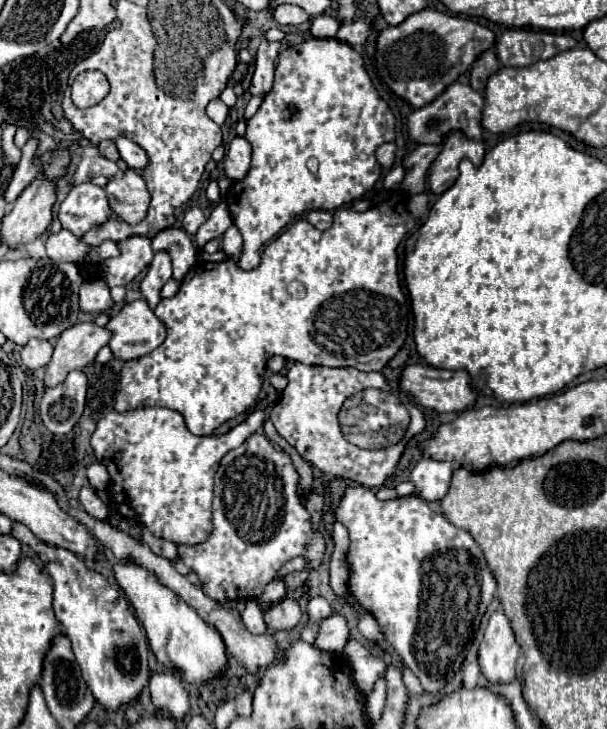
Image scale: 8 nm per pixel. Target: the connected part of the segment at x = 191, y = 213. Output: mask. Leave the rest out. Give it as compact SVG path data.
M189 208L185 212L185 218L183 218L183 228L187 234L193 236L203 222L205 222L205 214L201 212L201 208Z

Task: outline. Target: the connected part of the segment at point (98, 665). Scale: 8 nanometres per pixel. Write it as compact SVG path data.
M13 522L11 536L29 544L47 562L47 572L53 578L53 610L63 626L65 636L73 644L75 658L81 666L83 678L97 704L107 712L117 712L129 706L147 688L149 670L149 642L141 624L137 622L125 594L113 588L99 572L89 570L73 552L41 542L25 524Z

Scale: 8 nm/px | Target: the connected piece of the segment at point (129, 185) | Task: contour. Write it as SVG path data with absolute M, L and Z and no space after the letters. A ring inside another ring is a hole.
M127 170L123 176L115 176L107 182L105 192L109 198L109 206L117 218L127 224L139 224L149 208L149 192L139 172Z

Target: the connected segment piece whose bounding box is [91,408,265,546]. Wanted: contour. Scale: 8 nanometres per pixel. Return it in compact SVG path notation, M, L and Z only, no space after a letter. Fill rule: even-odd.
M135 408L135 410L129 410L129 412L117 412L117 410L111 410L109 414L105 414L99 422L97 422L97 428L93 432L93 438L91 438L91 448L95 452L95 458L97 462L101 462L109 476L111 476L111 482L109 482L109 492L111 492L111 506L115 508L117 514L125 516L125 518L133 518L135 522L143 524L155 538L163 538L163 540L169 540L173 544L187 544L187 546L195 546L195 544L201 544L209 538L211 530L213 530L213 522L211 522L211 500L213 500L213 476L219 468L219 460L225 456L225 452L229 452L231 448L237 448L239 444L243 444L247 440L249 434L253 434L257 428L261 428L265 422L265 412L253 412L249 414L249 418L245 422L241 422L239 426L235 426L231 432L223 434L223 436L193 436L189 430L187 430L187 424L183 420L183 414L175 412L175 410L169 410L169 408Z

